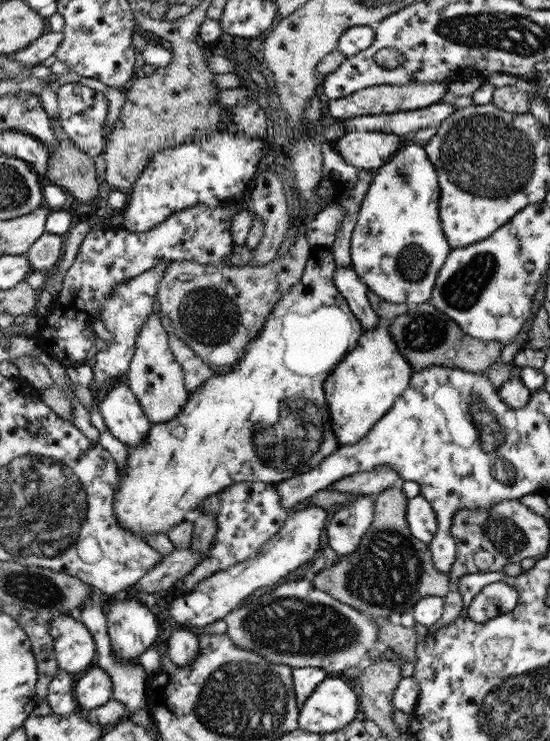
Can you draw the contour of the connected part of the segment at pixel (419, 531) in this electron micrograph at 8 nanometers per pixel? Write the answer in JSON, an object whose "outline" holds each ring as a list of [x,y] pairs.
{"outline":[[[422,495],[407,500],[406,518],[412,534],[418,540],[430,544],[438,531],[438,520]]]}

